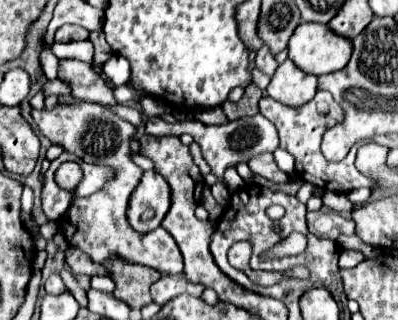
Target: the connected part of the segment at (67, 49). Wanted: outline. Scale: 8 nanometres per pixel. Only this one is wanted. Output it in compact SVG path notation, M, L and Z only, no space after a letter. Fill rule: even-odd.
M89 39L73 41L66 44L54 43L51 50L59 59L77 59L87 62L96 74L99 74L99 76L102 74L101 68L93 67L94 48Z

